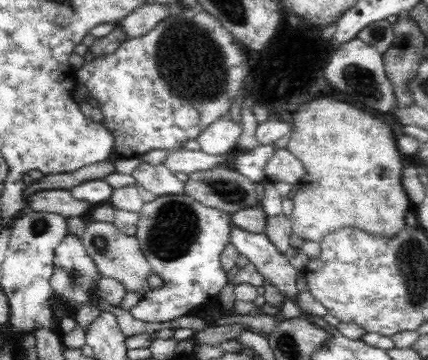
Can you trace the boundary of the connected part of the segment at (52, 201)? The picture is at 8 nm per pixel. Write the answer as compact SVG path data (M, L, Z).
M40 190L25 199L28 210L60 213L63 217L81 217L94 206L86 201L74 199L68 190Z

